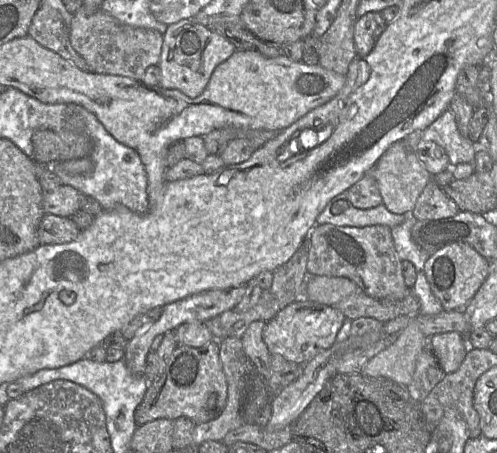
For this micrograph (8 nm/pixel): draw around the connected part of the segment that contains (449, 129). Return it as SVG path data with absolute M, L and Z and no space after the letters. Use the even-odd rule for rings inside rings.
M447 109L429 127L421 131L421 140L441 146L448 155L451 166L470 163L475 167L475 143L463 136L452 110Z

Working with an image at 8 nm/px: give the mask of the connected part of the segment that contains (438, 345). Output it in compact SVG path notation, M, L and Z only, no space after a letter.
M454 331L431 336L429 346L446 375L458 370L470 348L468 338Z

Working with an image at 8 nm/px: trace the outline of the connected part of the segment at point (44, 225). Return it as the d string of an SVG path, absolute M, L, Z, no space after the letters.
M45 214L38 227L40 244L63 244L75 240L81 230L70 217Z

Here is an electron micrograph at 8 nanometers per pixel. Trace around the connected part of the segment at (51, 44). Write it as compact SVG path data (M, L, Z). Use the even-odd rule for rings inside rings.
M40 5L32 18L28 34L41 46L54 51L79 69L90 71L85 60L71 46L68 28L60 13L49 5Z

